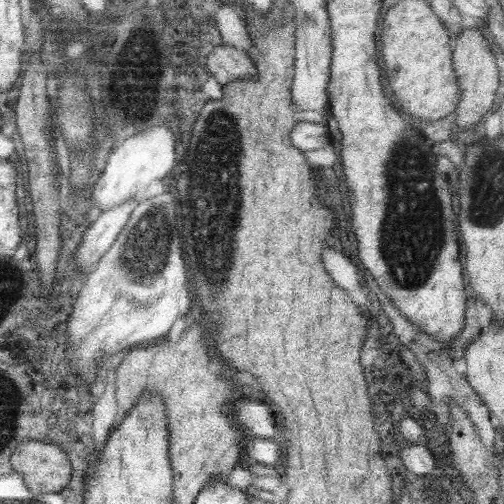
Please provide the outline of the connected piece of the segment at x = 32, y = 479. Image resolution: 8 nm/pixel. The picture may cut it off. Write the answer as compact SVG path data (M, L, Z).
M36 440L20 442L11 451L8 462L21 475L33 497L60 492L70 477L71 462L67 452L55 444Z

